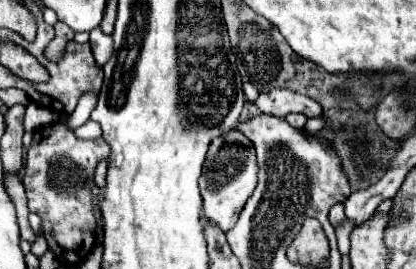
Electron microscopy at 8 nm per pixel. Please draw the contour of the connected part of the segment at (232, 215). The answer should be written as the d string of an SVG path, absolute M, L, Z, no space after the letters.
M231 130L215 138L209 146L207 162L203 164L203 174L199 178L205 218L215 222L223 232L235 226L239 212L257 188L257 172L259 164L255 156L255 146L247 140L247 136L239 134L239 130Z

